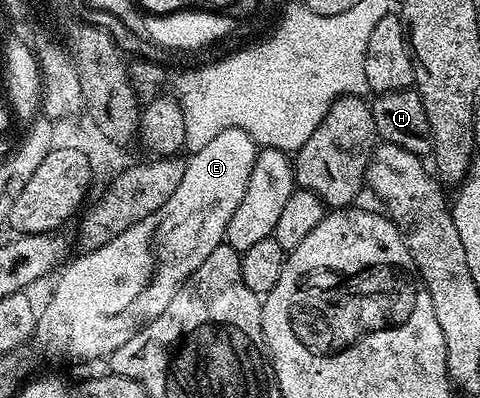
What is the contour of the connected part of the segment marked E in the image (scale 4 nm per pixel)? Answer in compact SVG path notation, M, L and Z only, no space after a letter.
M224 128L214 141L187 156L182 181L160 209L130 225L100 248L78 254L80 256L73 263L65 262L64 272L62 267L55 276L56 288L36 321L34 344L37 349L49 351L60 359L103 360L114 349L126 345L126 341L139 333L145 323L158 317L158 313L170 305L174 293L187 281L190 273L194 273L194 269L198 269L198 265L202 265L202 261L206 261L206 257L210 257L210 253L225 242L224 234L242 193L246 191L246 181L250 181L250 169L256 160L257 150L258 144L242 129Z

